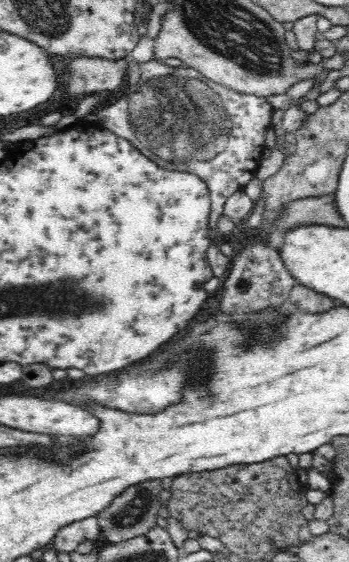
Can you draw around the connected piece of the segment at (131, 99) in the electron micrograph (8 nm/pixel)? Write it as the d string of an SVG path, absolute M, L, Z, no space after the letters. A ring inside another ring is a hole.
M153 59L140 64L138 70L140 81L129 85L115 103L97 111L98 125L127 139L141 153L159 164L159 167L199 176L209 188L211 211L208 226L215 229L217 220L223 215L223 205L227 198L236 191L243 190L255 177L261 154L266 149L266 131L273 127L271 117L274 108L266 97L225 88L189 67L171 67Z

